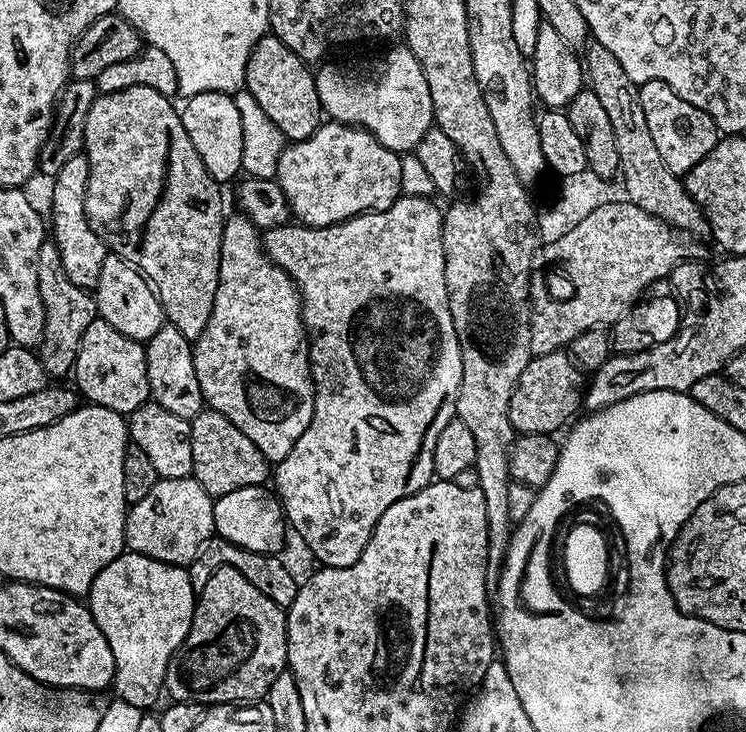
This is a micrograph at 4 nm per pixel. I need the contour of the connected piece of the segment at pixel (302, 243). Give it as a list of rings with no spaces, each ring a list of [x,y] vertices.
[[[417,194],[415,196],[401,195],[400,199],[393,202],[385,212],[364,212],[360,216],[351,216],[349,220],[343,220],[337,224],[322,226],[321,228],[312,228],[309,224],[301,224],[299,222],[289,222],[277,228],[267,229],[262,236],[264,251],[268,253],[268,257],[279,268],[288,272],[296,284],[296,289],[300,292],[300,306],[304,314],[304,330],[308,338],[308,365],[312,371],[312,385],[314,386],[314,414],[310,418],[310,426],[302,434],[302,438],[298,438],[298,442],[294,442],[294,450],[290,450],[290,454],[286,454],[286,458],[282,458],[275,465],[274,480],[276,476],[276,488],[274,487],[274,492],[283,507],[284,515],[291,531],[293,528],[304,539],[305,546],[321,560],[319,563],[326,568],[345,568],[354,562],[358,562],[366,542],[370,542],[372,531],[378,522],[378,518],[382,518],[382,514],[386,514],[386,510],[390,510],[390,506],[394,506],[394,502],[398,502],[402,498],[422,490],[427,484],[433,483],[434,442],[438,442],[438,434],[442,434],[442,429],[446,427],[446,422],[453,420],[456,415],[456,399],[458,398],[460,383],[462,382],[462,350],[458,346],[458,334],[454,330],[454,322],[450,318],[448,291],[446,290],[446,266],[444,265],[444,251],[442,250],[444,213],[441,205],[438,206],[434,201],[428,199],[432,198],[424,194]]]

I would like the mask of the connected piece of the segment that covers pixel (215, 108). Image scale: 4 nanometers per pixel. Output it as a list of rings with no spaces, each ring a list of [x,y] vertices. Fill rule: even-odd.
[[[207,92],[189,96],[183,103],[180,121],[190,142],[194,142],[194,150],[198,150],[198,158],[202,158],[202,166],[218,182],[235,181],[242,172],[242,118],[238,118],[235,99],[226,92]]]

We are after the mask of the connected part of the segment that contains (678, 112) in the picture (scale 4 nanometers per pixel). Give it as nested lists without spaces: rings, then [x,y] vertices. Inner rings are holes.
[[[651,80],[639,85],[639,90],[642,114],[646,114],[646,126],[650,126],[654,146],[658,149],[658,154],[662,154],[662,162],[666,162],[666,170],[681,178],[687,176],[722,139],[722,133],[717,130],[714,118],[698,110],[698,106],[690,106],[686,98],[678,98],[678,94],[674,94],[674,90],[666,86],[666,82]]]

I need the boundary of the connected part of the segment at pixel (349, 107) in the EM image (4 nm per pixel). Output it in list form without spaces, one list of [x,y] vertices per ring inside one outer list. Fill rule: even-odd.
[[[407,46],[390,49],[384,61],[369,72],[351,72],[328,63],[321,63],[314,75],[320,107],[332,115],[329,117],[335,123],[365,128],[382,146],[397,154],[411,153],[428,128],[433,127],[430,86],[426,86],[426,74],[422,74],[418,58]]]

